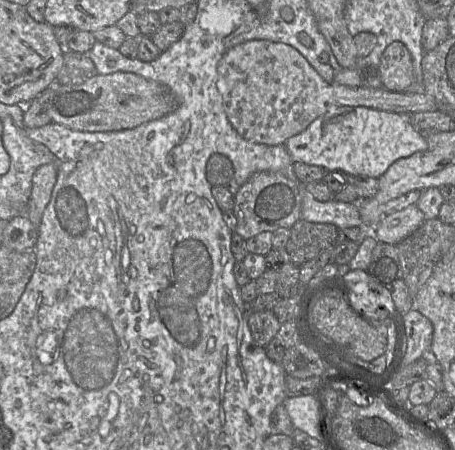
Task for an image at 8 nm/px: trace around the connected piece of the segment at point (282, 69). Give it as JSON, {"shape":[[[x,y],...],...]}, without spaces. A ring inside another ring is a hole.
{"shape":[[[251,40],[229,49],[217,66],[217,88],[227,118],[244,139],[264,145],[285,145],[286,141],[306,130],[332,107],[367,107],[399,114],[438,110],[435,98],[424,92],[391,92],[385,88],[349,87],[326,82],[305,57],[290,45],[268,40]]]}

